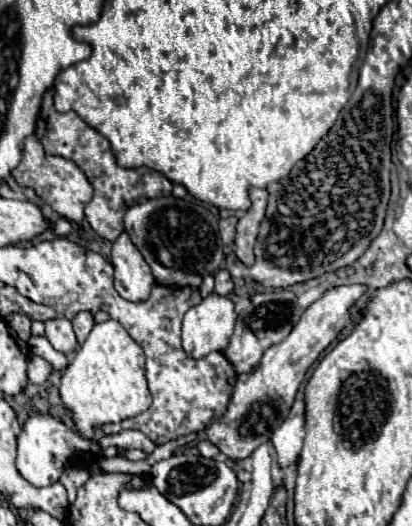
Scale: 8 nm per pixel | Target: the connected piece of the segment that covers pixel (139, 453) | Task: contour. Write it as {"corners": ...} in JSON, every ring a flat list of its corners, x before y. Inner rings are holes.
{"corners":[[29,414,27,422,23,424,21,436,19,436,19,446,17,446,17,470,21,472,21,476,31,482,33,486,41,488,41,486,49,486,55,484,61,476,63,470,69,468,73,454,87,454,91,452,94,456,102,456,104,458,113,458,122,456,131,461,138,461,147,458,142,450,131,449,125,450,110,446,106,449,97,448,93,442,79,438,79,434,71,428,67,428,63,422,51,418,51,416,41,416,41,414]]}

